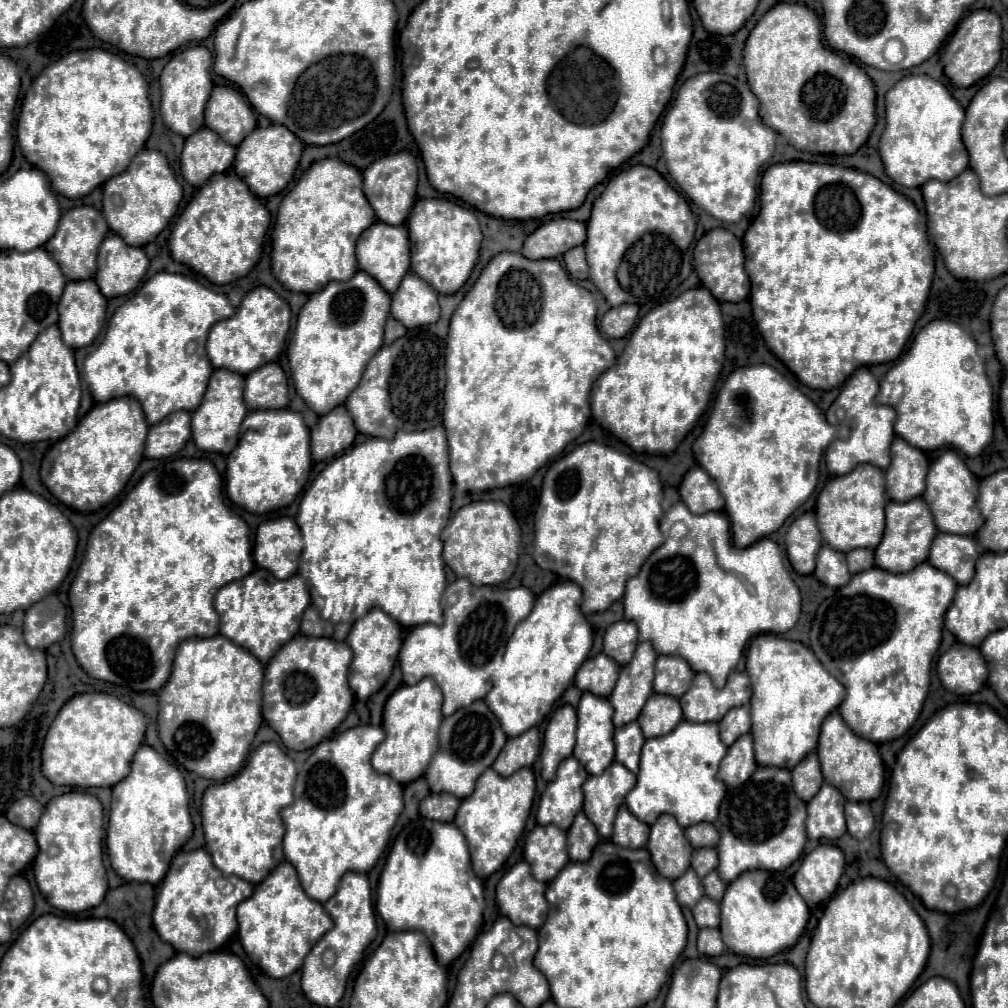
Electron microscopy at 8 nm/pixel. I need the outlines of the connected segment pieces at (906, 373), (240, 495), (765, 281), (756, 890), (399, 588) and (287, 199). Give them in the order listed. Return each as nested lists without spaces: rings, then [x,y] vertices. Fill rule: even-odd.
[[[932,320],[916,334],[906,354],[882,378],[880,392],[876,396],[878,404],[886,404],[896,410],[898,418],[894,430],[906,442],[924,452],[950,446],[968,458],[980,456],[994,438],[992,400],[992,386],[986,376],[984,360],[978,356],[976,340],[960,324],[950,320]]]
[[[254,410],[242,422],[242,438],[228,454],[226,494],[254,514],[268,514],[290,506],[304,490],[312,468],[310,430],[300,412],[294,410]]]
[[[784,162],[784,164],[770,166],[762,178],[760,208],[762,208],[760,214],[754,218],[752,226],[746,230],[742,242],[744,242],[744,254],[746,254],[746,272],[752,280],[750,302],[752,302],[754,320],[758,322],[758,328],[766,344],[772,348],[772,352],[798,376],[802,384],[810,388],[820,388],[820,390],[842,386],[844,380],[860,366],[896,360],[904,352],[914,332],[916,320],[925,309],[932,276],[934,276],[934,256],[928,244],[925,216],[916,210],[916,206],[908,198],[904,198],[892,186],[884,184],[872,174],[834,166],[834,164],[816,164],[816,162]]]
[[[754,870],[744,872],[738,880],[726,886],[726,894],[720,902],[722,908],[722,940],[728,950],[738,956],[748,956],[756,960],[770,958],[782,950],[792,948],[808,922],[808,906],[798,896],[792,878],[784,872]]]
[[[442,426],[422,432],[398,432],[392,440],[368,438],[328,462],[304,492],[297,515],[291,517],[302,530],[304,544],[296,574],[308,582],[312,606],[324,620],[334,624],[354,622],[372,608],[382,608],[406,628],[428,622],[442,624],[440,596],[446,588],[446,574],[440,532],[450,518],[450,506],[452,476],[448,470],[446,432]]]
[[[326,158],[314,162],[296,186],[284,196],[278,208],[274,232],[272,232],[272,272],[292,292],[312,294],[324,288],[332,280],[350,280],[356,274],[356,240],[362,230],[370,228],[376,220],[370,202],[362,192],[362,172],[338,158]]]

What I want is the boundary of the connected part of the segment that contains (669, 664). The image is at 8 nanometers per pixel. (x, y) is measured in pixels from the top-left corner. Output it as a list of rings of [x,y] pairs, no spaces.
[[[658,656],[654,692],[680,698],[690,688],[692,678],[692,668],[680,656]]]

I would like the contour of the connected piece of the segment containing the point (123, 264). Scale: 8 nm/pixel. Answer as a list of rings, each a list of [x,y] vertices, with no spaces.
[[[108,234],[98,252],[96,284],[106,298],[132,292],[148,270],[148,256],[142,248],[128,246],[118,234]]]

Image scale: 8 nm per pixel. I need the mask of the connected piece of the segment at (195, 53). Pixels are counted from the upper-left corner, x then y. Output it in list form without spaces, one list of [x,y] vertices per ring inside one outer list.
[[[192,46],[186,50],[180,50],[172,56],[172,60],[164,66],[160,74],[160,86],[162,86],[162,102],[160,102],[160,114],[164,124],[188,138],[194,132],[198,132],[204,126],[204,106],[212,92],[212,54],[204,46]]]

